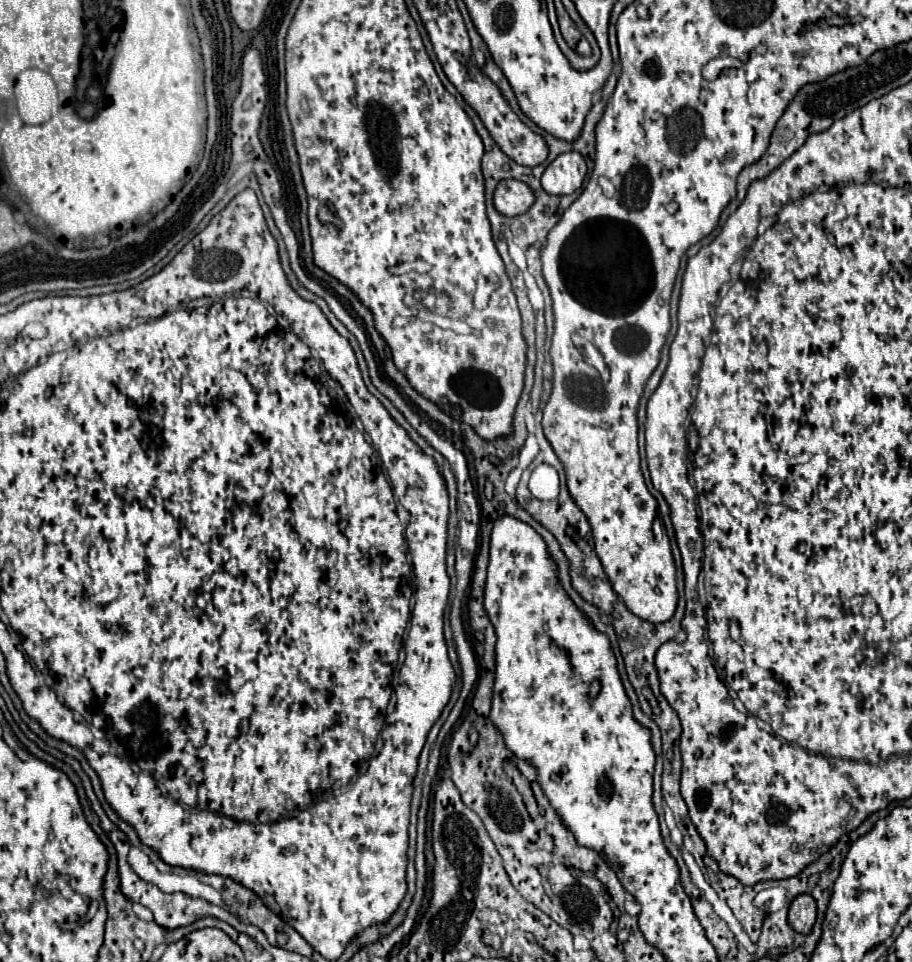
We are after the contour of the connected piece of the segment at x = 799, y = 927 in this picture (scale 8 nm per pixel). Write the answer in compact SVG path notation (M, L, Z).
M799 894L797 898L793 898L789 906L789 924L797 932L801 934L811 932L815 916L817 916L817 908L815 908L815 900L811 894Z

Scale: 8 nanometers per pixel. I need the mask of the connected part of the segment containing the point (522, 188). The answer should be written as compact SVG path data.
M509 178L509 180L501 180L497 184L493 200L495 200L495 208L503 216L519 216L533 206L535 194L521 180Z

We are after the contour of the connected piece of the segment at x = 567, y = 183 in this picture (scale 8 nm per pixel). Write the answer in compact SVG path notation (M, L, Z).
M563 152L541 176L541 186L549 194L573 194L581 188L587 172L585 158L579 152Z

